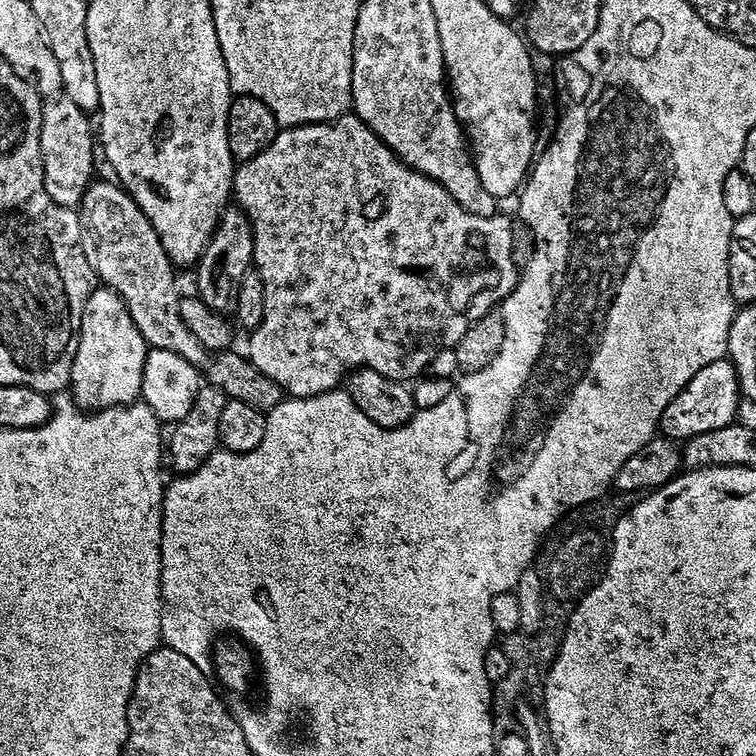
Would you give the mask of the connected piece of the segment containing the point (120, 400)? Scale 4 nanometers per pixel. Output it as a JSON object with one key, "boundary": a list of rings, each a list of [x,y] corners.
{"boundary":[[[97,286],[82,311],[78,350],[74,354],[70,395],[79,408],[119,408],[141,399],[143,364],[149,352],[123,298],[112,289]]]}

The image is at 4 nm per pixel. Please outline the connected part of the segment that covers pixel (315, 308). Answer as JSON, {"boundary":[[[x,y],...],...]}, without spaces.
{"boundary":[[[354,114],[339,116],[327,124],[299,124],[293,128],[281,127],[274,142],[254,158],[237,163],[232,173],[232,196],[235,203],[250,218],[254,234],[254,270],[264,279],[266,286],[266,310],[262,322],[251,329],[246,355],[266,378],[278,382],[292,398],[317,396],[339,389],[349,372],[357,368],[378,370],[387,380],[412,382],[431,365],[443,348],[455,346],[470,330],[478,318],[482,318],[503,304],[516,288],[518,264],[512,257],[512,224],[503,214],[479,216],[470,214],[458,204],[448,191],[421,172],[403,164]]]}

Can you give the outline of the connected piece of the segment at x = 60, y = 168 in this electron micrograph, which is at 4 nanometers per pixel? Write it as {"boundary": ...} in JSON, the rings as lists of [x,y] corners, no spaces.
{"boundary":[[[52,98],[45,103],[42,118],[42,166],[45,172],[46,191],[54,202],[62,207],[75,209],[84,199],[84,191],[93,183],[92,144],[94,148],[94,124],[89,113],[74,102]]]}

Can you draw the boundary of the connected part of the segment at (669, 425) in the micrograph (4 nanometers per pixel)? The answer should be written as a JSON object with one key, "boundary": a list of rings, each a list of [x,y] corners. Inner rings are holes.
{"boundary":[[[725,358],[710,362],[710,366],[702,366],[702,370],[698,370],[698,374],[694,374],[688,385],[668,403],[666,410],[662,410],[659,435],[687,438],[702,434],[706,430],[718,430],[735,421],[741,399],[738,374],[732,361]]]}

